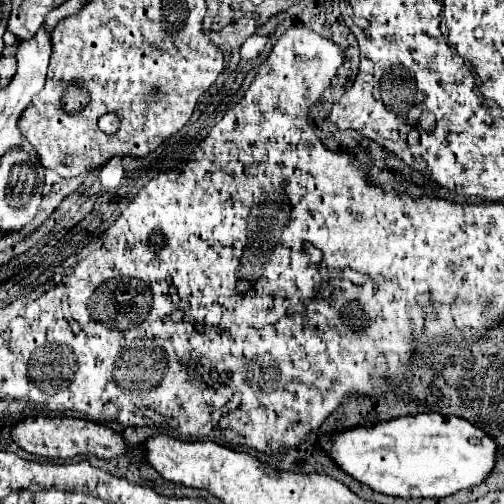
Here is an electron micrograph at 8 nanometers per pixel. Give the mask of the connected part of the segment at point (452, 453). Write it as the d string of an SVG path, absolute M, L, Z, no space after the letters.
M437 412L401 416L389 422L379 422L373 426L351 426L341 432L325 434L317 440L319 450L323 450L345 474L353 476L371 490L395 496L395 498L445 498L463 488L481 484L495 466L497 444L493 438L485 436L483 430L467 424L467 420L457 416L443 416Z

